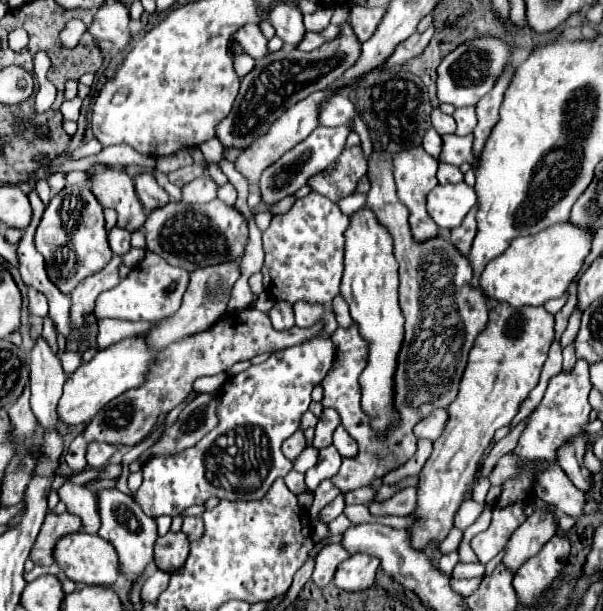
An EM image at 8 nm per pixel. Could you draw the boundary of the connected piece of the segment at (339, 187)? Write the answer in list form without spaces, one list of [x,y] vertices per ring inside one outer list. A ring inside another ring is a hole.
[[[346,147],[338,161],[310,177],[310,189],[328,197],[330,201],[338,201],[356,191],[356,183],[366,175],[366,159],[362,157],[362,147]]]

